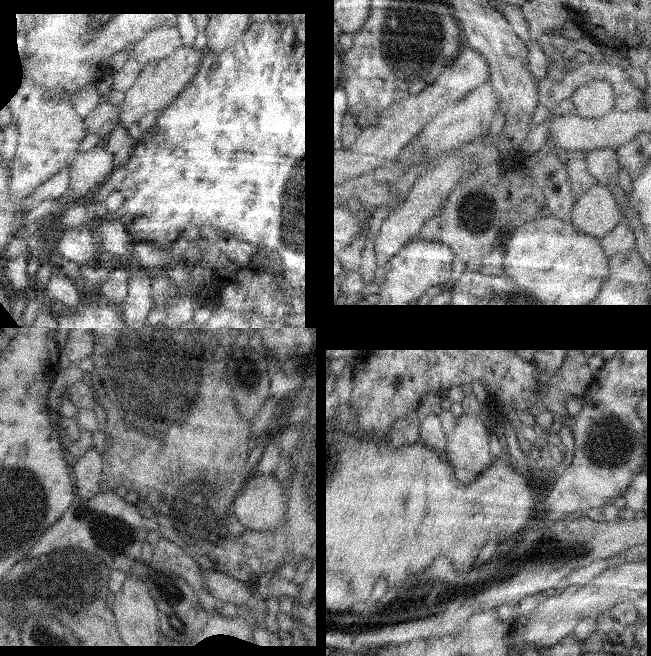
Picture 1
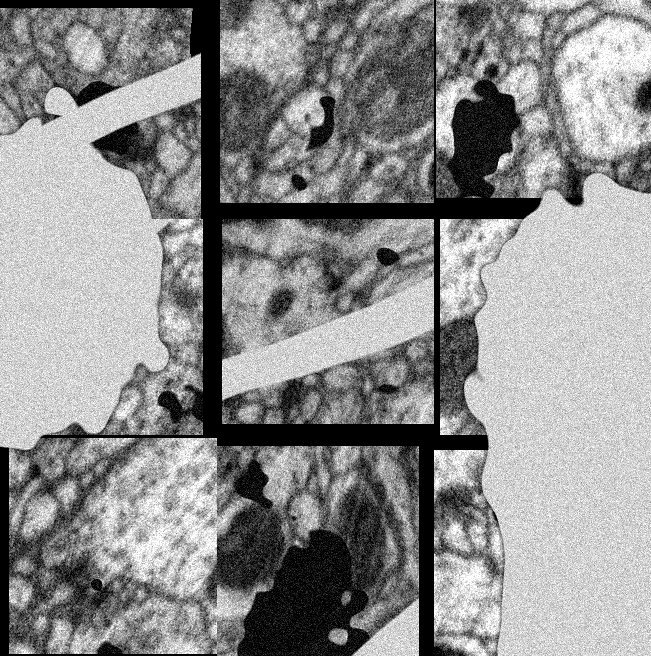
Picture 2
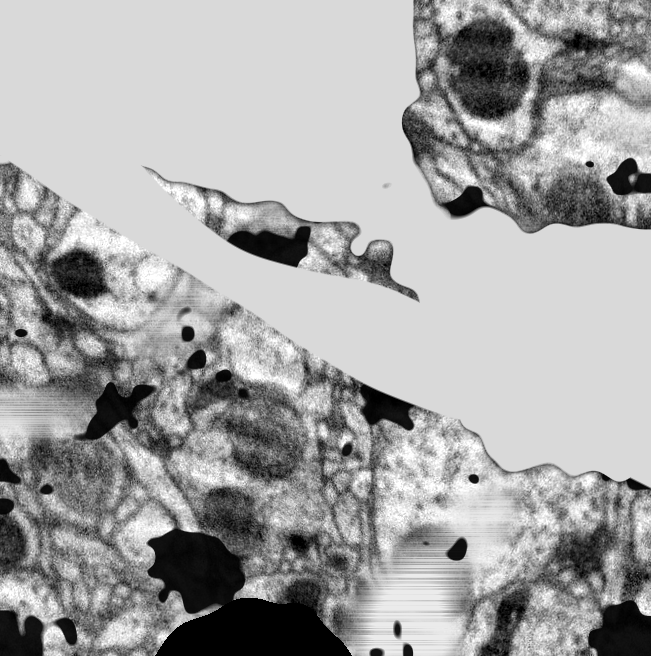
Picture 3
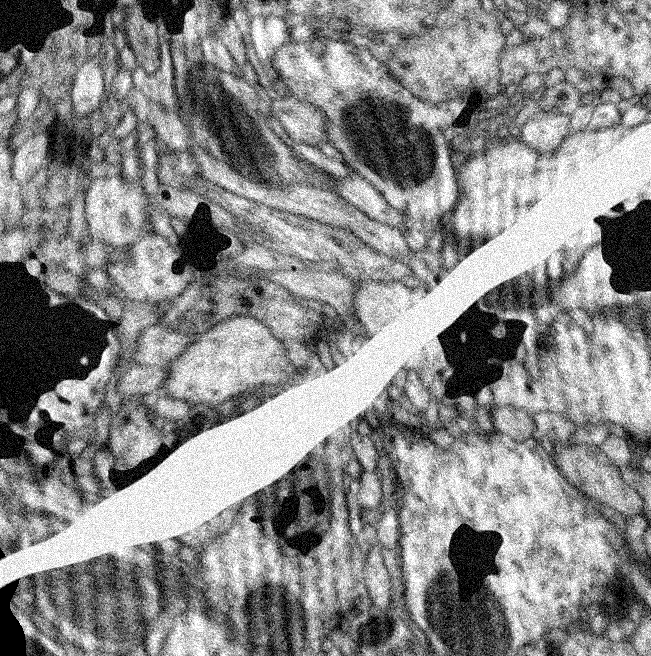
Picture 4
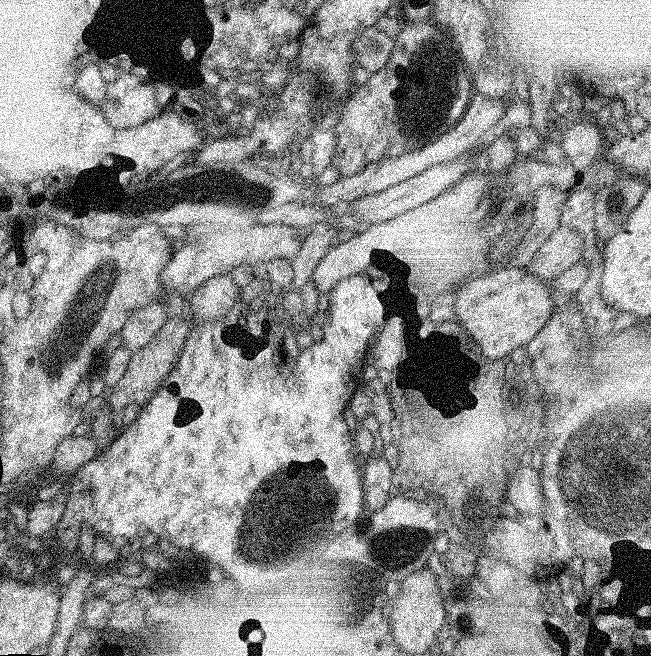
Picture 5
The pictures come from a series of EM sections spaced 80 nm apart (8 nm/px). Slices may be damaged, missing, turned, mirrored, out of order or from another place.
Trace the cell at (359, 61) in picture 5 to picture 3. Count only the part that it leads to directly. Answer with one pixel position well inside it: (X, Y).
(422, 42)

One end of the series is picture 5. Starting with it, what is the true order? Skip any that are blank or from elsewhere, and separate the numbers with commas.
5, 1, 2, 4, 3

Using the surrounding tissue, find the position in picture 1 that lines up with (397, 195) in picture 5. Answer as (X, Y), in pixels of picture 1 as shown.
(418, 145)

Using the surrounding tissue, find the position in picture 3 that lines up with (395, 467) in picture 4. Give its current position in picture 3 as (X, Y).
(380, 431)

